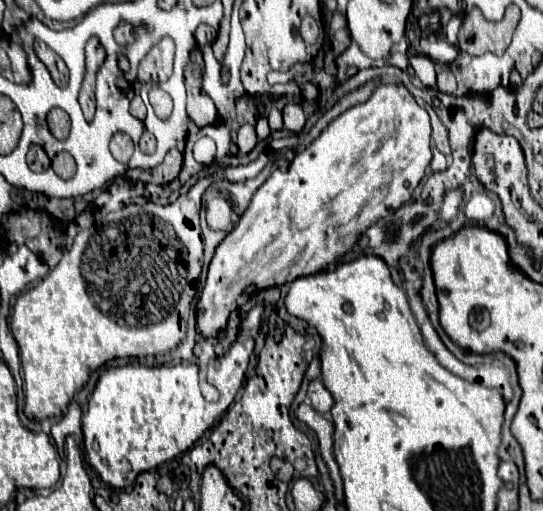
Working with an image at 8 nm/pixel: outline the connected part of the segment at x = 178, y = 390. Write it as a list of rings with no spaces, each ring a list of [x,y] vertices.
[[[254,306],[242,318],[238,340],[232,344],[228,354],[210,362],[208,382],[220,392],[216,402],[204,400],[196,364],[154,368],[128,364],[110,368],[100,376],[88,402],[88,410],[82,416],[82,432],[88,462],[104,484],[116,490],[126,490],[136,482],[138,474],[150,472],[160,464],[174,460],[204,436],[204,432],[228,410],[244,384],[244,374],[254,352],[262,314],[264,308]]]

